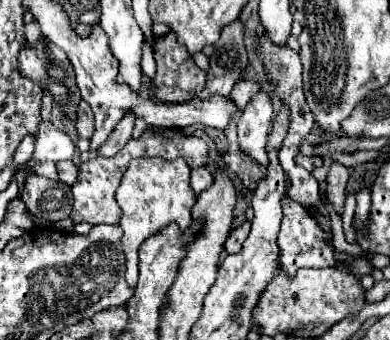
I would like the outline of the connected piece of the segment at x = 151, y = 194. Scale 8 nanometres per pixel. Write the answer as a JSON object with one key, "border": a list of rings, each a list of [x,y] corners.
{"border":[[[134,158],[126,170],[126,174],[122,176],[122,184],[118,186],[116,192],[116,200],[122,208],[122,218],[120,218],[120,226],[124,230],[122,236],[122,248],[126,254],[126,280],[130,282],[130,286],[136,286],[136,272],[138,272],[138,248],[140,244],[154,232],[158,232],[158,228],[164,228],[170,222],[178,222],[182,226],[182,230],[186,226],[190,226],[192,222],[192,206],[196,202],[196,196],[190,188],[190,166],[182,160],[162,160],[162,158]]]}

